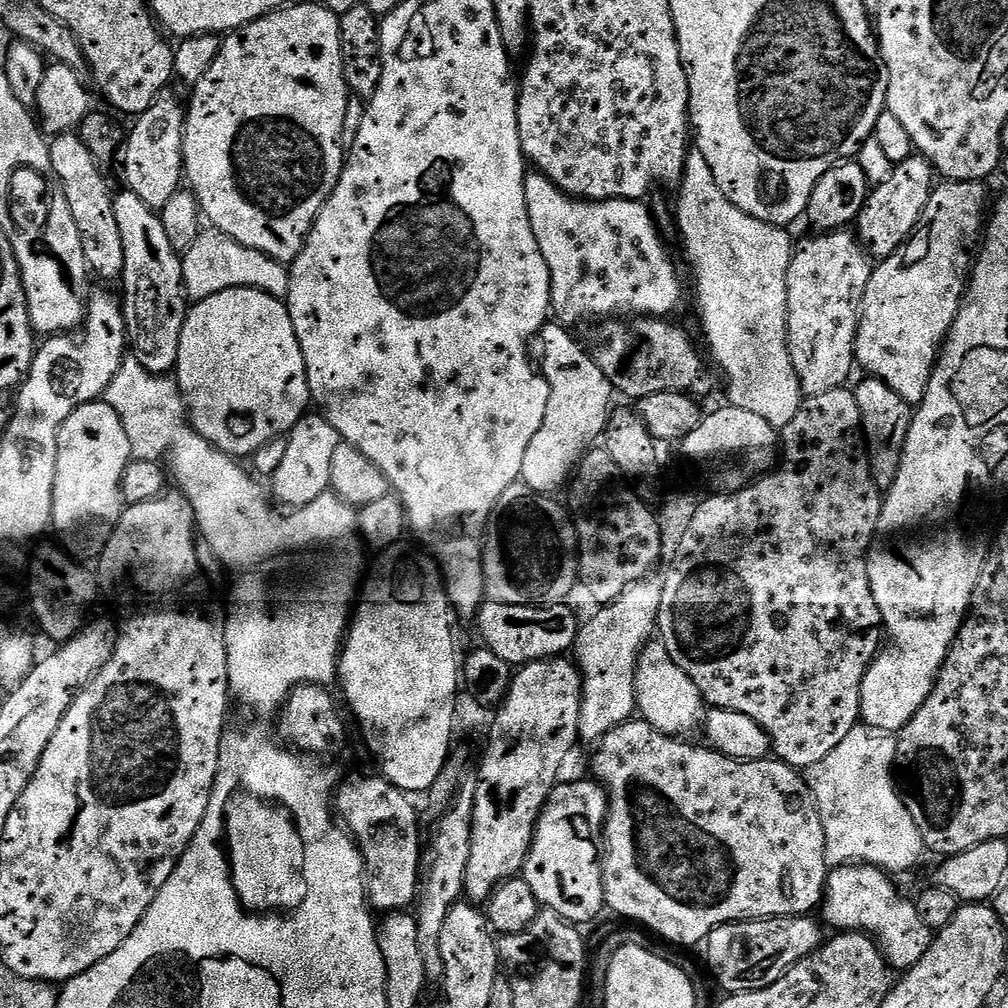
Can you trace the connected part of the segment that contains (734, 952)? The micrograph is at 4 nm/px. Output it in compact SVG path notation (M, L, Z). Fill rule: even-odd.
M815 915L774 916L770 920L738 920L712 929L706 941L708 968L725 993L762 990L786 974L822 943L822 924Z

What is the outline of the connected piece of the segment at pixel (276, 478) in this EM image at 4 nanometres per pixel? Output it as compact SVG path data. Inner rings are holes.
M306 414L300 419L292 431L286 436L286 455L282 458L282 462L278 465L278 470L270 477L272 484L271 495L276 495L275 503L283 506L285 509L291 510L301 508L310 502L314 502L314 498L321 496L323 492L331 489L330 482L330 461L334 458L334 450L338 450L341 438L338 430L334 430L334 426L327 420L323 414Z

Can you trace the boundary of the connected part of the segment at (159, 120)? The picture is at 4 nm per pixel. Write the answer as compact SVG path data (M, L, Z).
M172 90L159 92L152 104L135 117L136 124L131 129L127 129L124 143L116 152L115 171L120 171L120 176L124 179L123 187L129 192L138 194L138 198L142 198L142 202L146 202L146 206L150 206L153 210L159 210L166 206L166 202L170 202L170 198L174 198L176 192L181 191L184 175L184 118L186 115L185 105L180 104L178 97L172 93Z

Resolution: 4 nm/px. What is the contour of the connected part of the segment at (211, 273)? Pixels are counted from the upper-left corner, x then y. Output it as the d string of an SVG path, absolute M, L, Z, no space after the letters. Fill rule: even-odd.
M201 231L200 237L186 249L182 259L184 289L193 301L205 300L231 288L257 288L271 296L287 297L288 268L250 246L242 246L242 242L230 238L225 232Z

